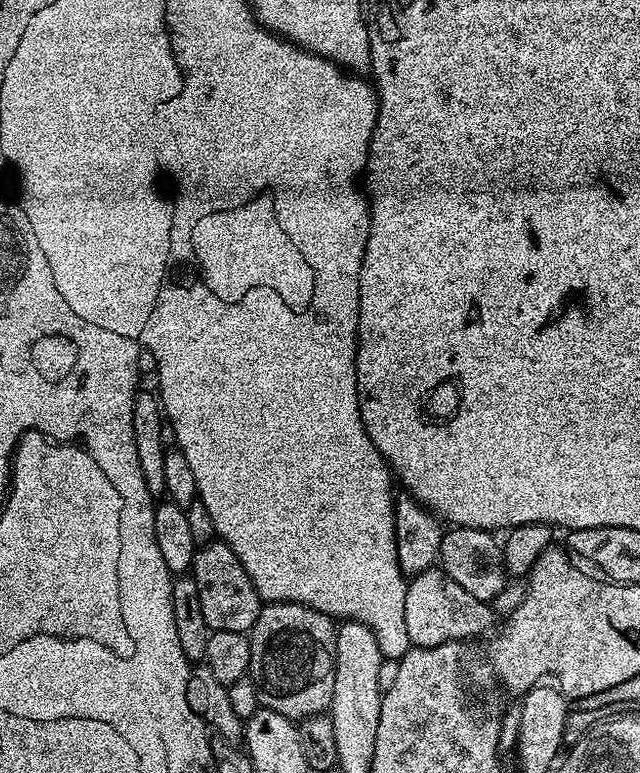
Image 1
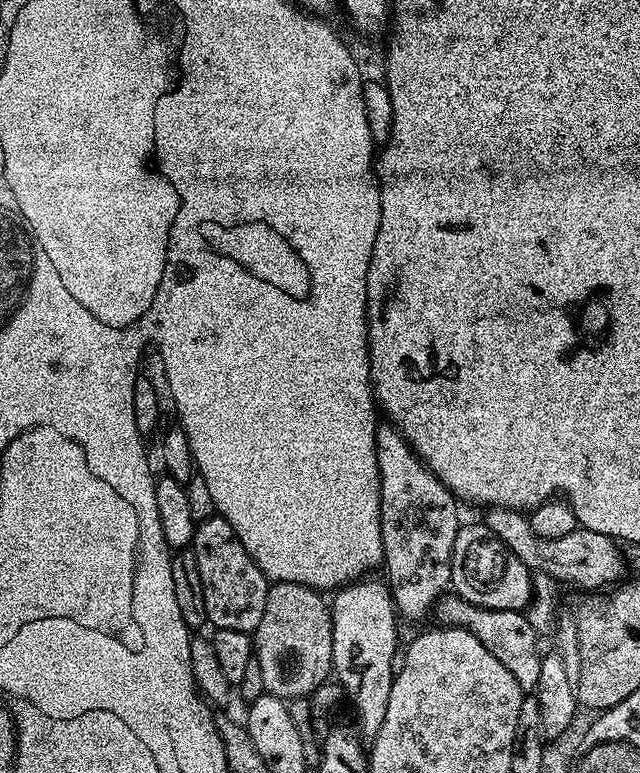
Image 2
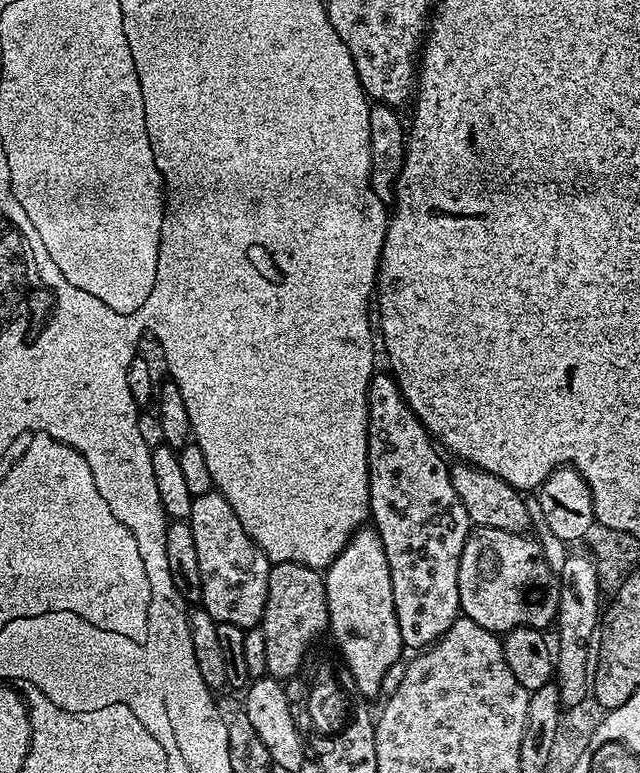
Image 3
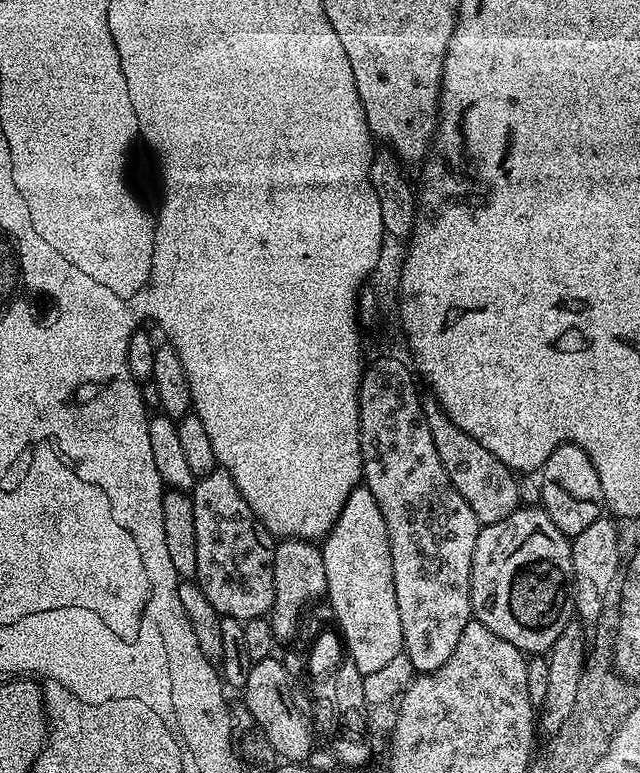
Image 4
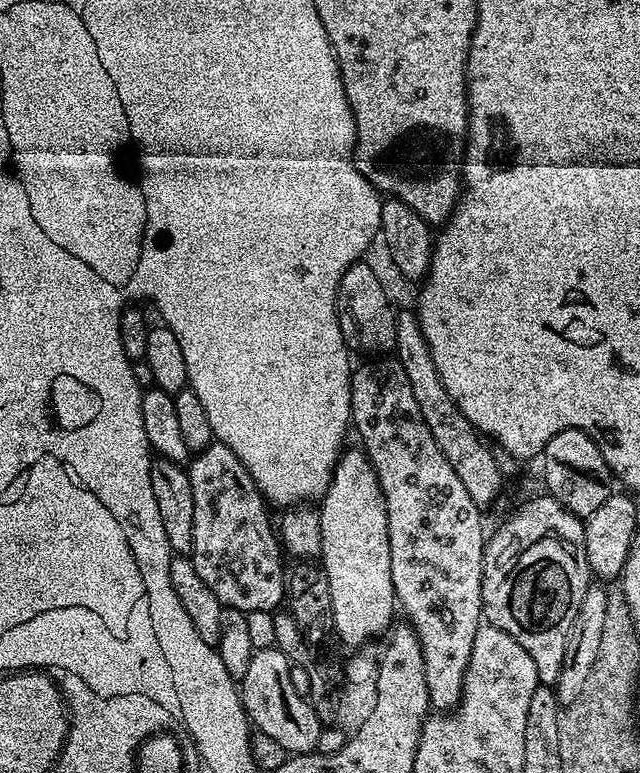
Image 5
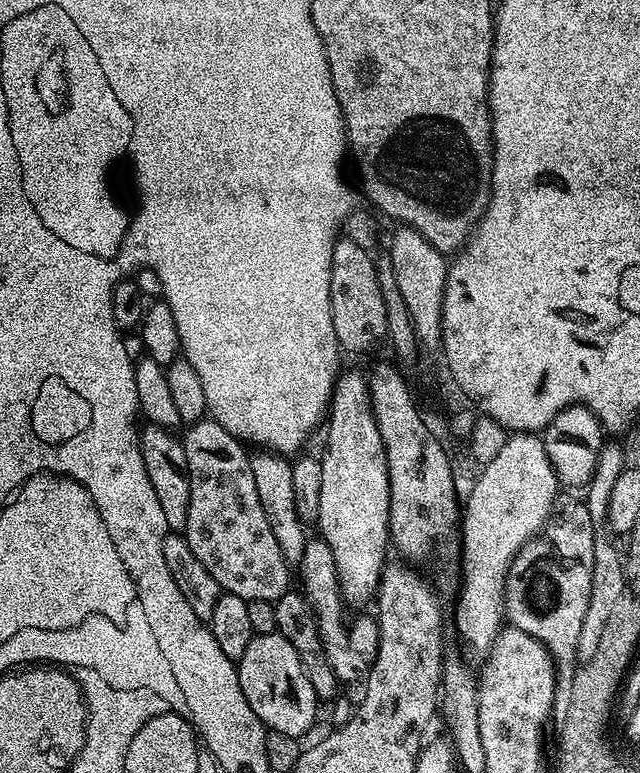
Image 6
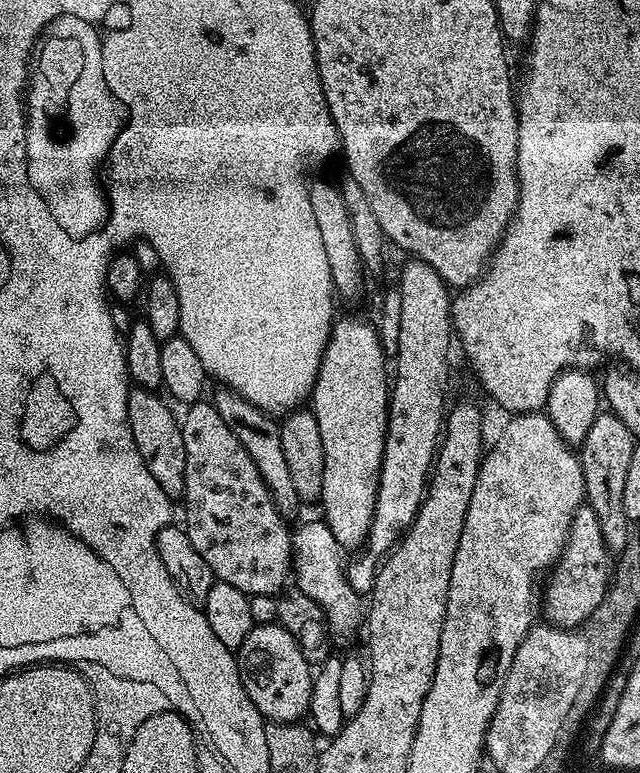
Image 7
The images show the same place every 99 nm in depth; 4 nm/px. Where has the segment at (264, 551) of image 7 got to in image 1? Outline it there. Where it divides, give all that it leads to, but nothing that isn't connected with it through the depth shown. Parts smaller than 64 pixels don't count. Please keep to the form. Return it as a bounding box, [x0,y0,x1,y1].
[190,538,262,633]

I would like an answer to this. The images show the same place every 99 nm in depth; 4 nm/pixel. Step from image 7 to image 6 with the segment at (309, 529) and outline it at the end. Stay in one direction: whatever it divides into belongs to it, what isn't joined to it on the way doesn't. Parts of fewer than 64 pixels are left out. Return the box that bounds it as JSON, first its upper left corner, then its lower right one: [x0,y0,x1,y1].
[298,536,380,683]

